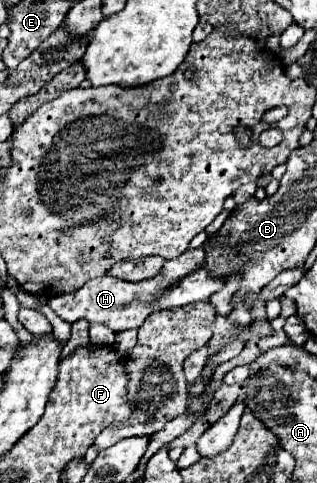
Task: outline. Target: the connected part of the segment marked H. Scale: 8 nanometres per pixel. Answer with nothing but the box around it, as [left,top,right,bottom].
[49,249,205,333]

